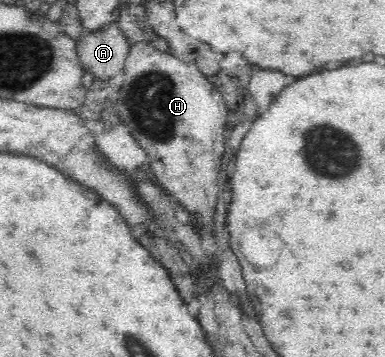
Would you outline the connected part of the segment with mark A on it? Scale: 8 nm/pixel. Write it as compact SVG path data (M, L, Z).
M114 20L84 33L76 48L83 70L91 71L96 77L110 79L125 68L131 45L118 20Z

